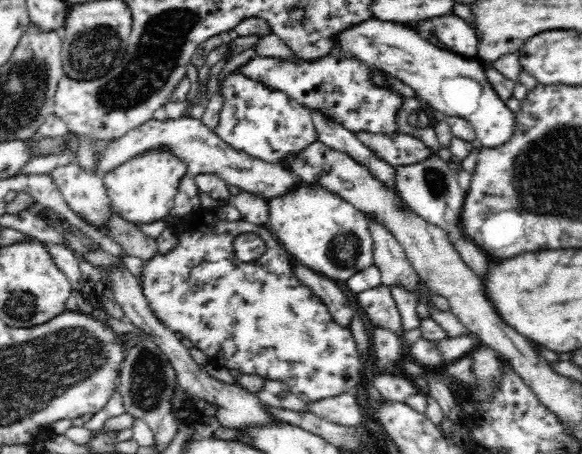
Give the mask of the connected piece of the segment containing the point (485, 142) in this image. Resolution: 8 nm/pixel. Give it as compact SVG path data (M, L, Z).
M374 17L346 28L336 37L332 52L354 56L374 71L384 72L410 85L427 104L446 116L467 119L473 125L475 143L480 148L505 144L514 133L515 113L500 99L485 74L486 64L458 53L439 48L415 30Z

